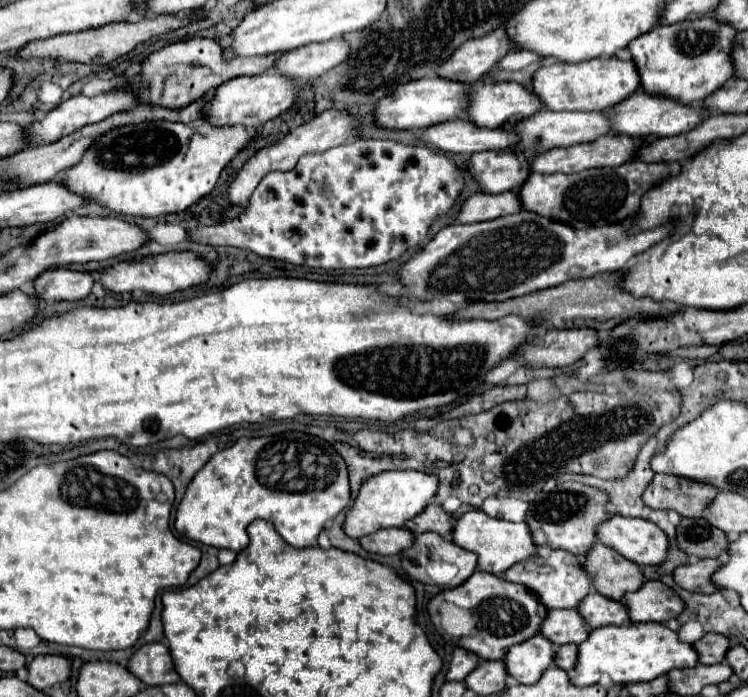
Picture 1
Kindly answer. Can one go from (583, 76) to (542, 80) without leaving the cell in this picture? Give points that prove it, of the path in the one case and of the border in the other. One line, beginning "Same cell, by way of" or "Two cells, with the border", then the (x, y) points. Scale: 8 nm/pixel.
Same cell, by way of (558, 80)

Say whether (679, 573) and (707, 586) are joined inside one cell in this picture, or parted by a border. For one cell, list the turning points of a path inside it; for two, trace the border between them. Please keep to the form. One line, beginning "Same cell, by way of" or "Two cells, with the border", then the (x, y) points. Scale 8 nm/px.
Same cell, by way of (699, 580)

